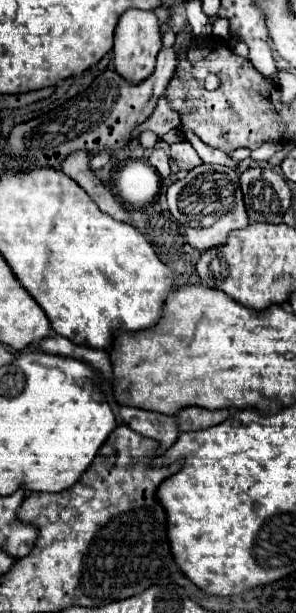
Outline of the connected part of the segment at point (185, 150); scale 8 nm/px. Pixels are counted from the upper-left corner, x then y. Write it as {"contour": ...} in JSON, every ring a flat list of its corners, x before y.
{"contour":[[179,141,179,143,171,145,171,147,169,147,169,155,171,155,173,161,175,161,181,169,185,169,185,171,191,171,193,167,201,165,199,155,197,155,197,151,193,149,193,145,191,145,189,141]]}

